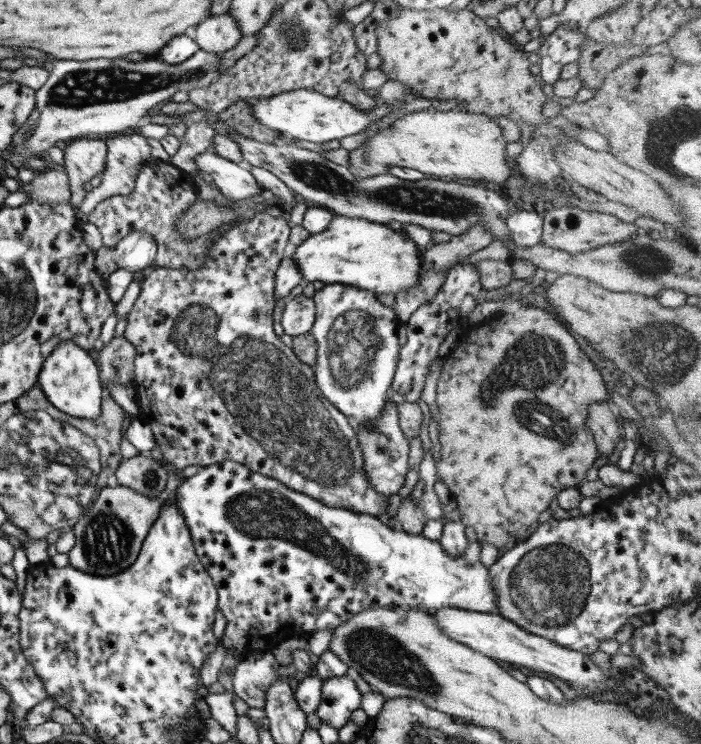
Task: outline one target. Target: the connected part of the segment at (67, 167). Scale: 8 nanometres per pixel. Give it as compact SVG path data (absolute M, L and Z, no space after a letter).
M84 137L64 143L64 171L68 175L70 190L74 193L70 203L76 208L84 199L84 184L94 176L102 175L106 164L107 146L104 140Z

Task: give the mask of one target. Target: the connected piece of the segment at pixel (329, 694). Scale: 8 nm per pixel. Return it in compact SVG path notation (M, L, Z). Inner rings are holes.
M348 675L323 680L322 702L315 710L322 723L334 728L342 728L352 712L361 707L364 690Z

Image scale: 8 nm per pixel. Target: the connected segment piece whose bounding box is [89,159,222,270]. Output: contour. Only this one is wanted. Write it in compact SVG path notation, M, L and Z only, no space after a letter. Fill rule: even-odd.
M150 160L146 163L135 181L130 195L113 195L95 206L89 214L89 222L95 224L102 235L102 244L114 248L121 238L129 232L150 233L157 242L155 263L158 267L196 270L203 266L209 246L220 236L220 231L206 233L198 238L185 238L175 230L175 222L189 206L196 202L199 187L184 170L176 168L171 162Z

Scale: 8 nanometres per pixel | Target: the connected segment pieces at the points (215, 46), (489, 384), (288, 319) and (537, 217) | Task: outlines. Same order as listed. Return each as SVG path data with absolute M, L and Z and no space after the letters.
M230 13L209 15L193 28L194 40L204 52L224 52L233 49L243 37Z
M520 306L516 310L503 314L500 320L492 320L488 324L482 323L481 325L480 328L463 336L460 345L444 358L435 398L435 407L439 408L438 433L440 434L440 460L435 467L438 478L449 488L449 492L456 501L461 522L476 532L478 542L481 544L488 542L499 549L504 548L510 542L517 543L525 539L533 527L538 525L538 516L550 506L555 496L568 486L578 484L593 464L600 464L605 459L597 451L594 437L586 429L586 422L588 422L588 407L591 402L607 403L609 394L602 375L590 358L582 352L574 336L552 312L546 312L542 308Z
M304 295L291 296L282 312L281 326L285 334L294 338L311 333L315 319L316 308L312 299Z
M540 209L520 210L514 212L506 220L511 240L519 246L536 246L542 244L543 212Z

